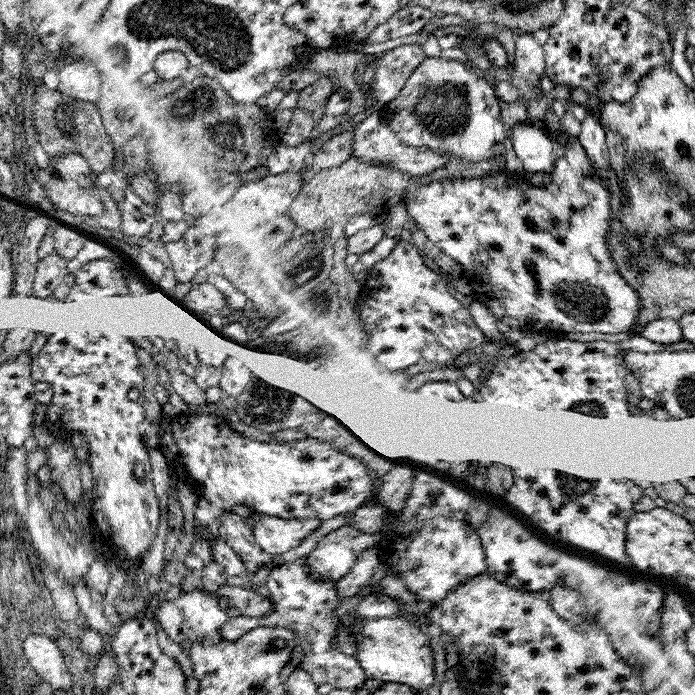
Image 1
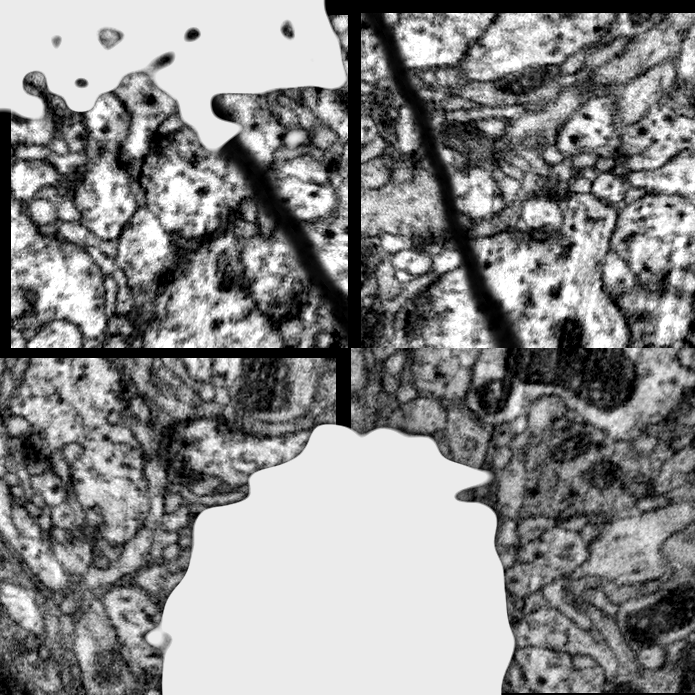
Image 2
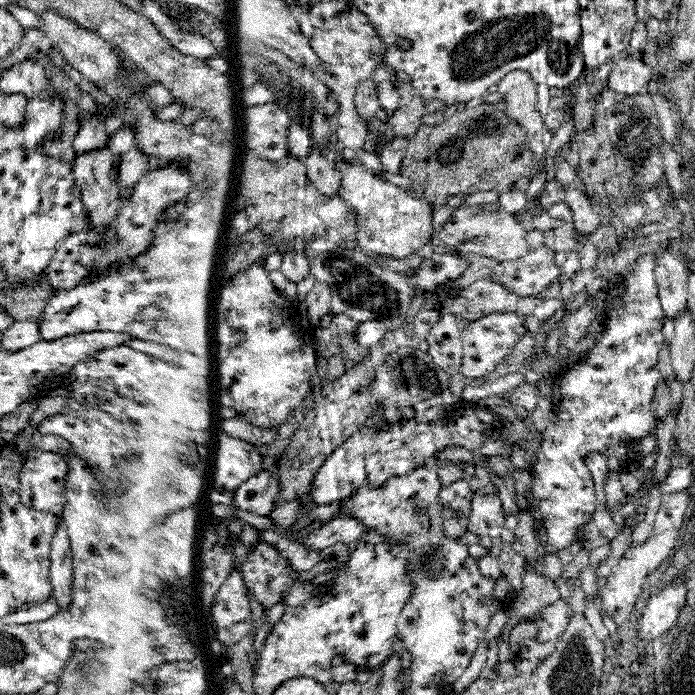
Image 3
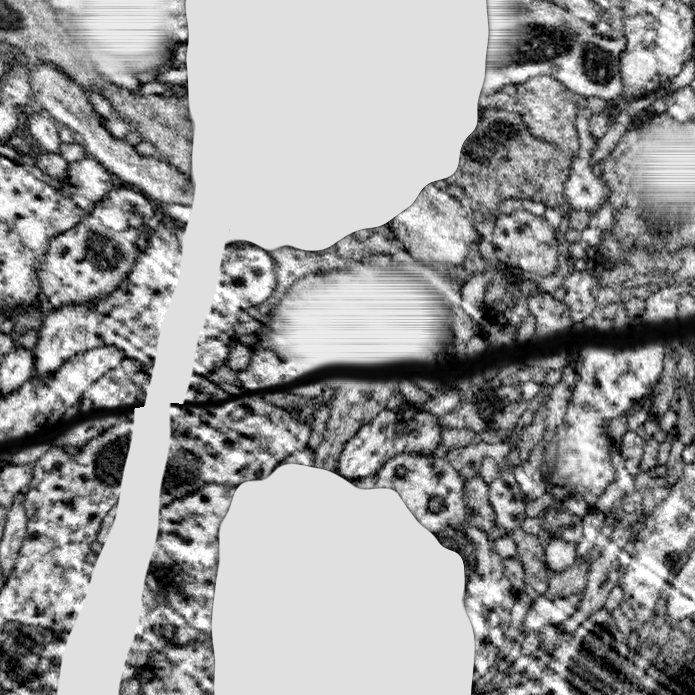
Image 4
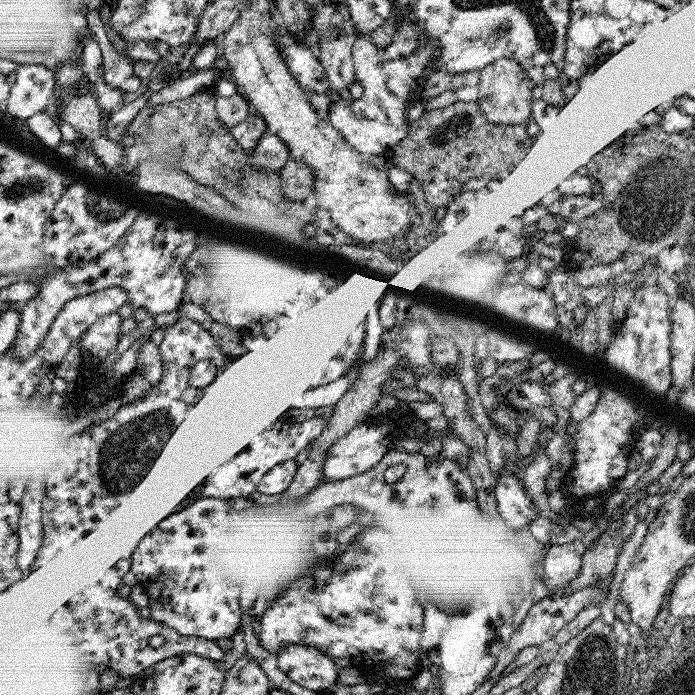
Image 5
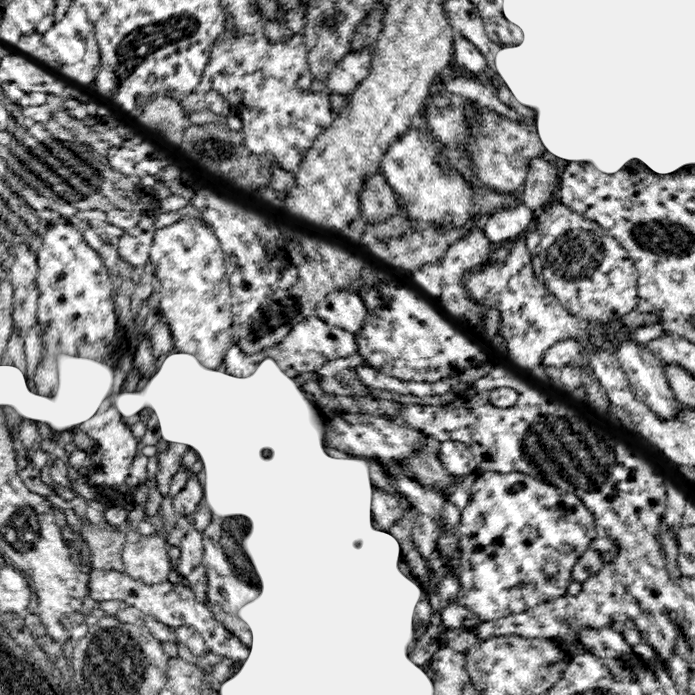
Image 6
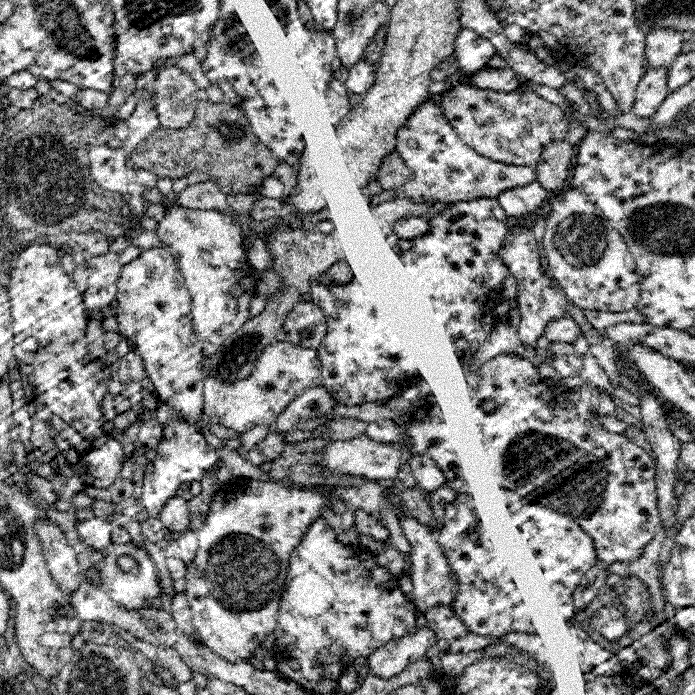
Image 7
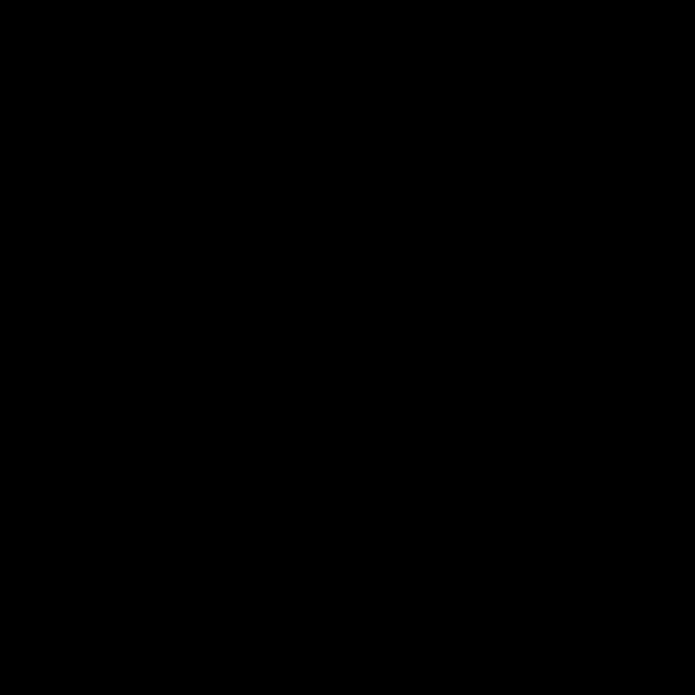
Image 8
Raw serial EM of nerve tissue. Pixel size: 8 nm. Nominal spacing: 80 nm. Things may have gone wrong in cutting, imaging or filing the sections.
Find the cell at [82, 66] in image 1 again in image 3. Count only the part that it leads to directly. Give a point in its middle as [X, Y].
[628, 77]

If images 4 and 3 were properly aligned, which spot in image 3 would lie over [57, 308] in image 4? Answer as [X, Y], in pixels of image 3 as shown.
[61, 298]

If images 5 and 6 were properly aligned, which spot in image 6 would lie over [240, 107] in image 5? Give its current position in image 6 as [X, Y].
[431, 108]

